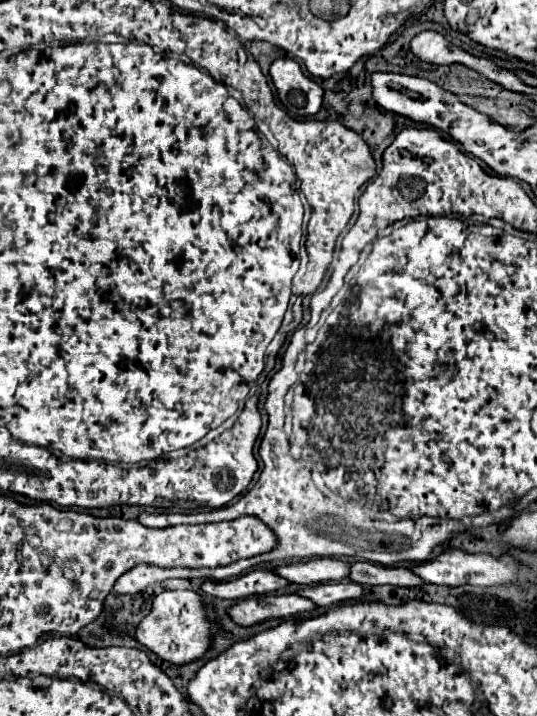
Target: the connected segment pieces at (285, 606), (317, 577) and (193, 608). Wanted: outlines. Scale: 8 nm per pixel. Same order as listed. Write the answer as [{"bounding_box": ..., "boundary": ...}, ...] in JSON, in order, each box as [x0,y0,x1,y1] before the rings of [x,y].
[{"bounding_box":[228,595,318,625],"boundary":[[[266,595],[244,599],[228,613],[238,625],[256,625],[272,619],[290,619],[294,615],[310,613],[314,609],[318,609],[318,605],[300,595]]]},{"bounding_box":[276,559,350,585],"boundary":[[[312,559],[306,563],[278,567],[276,573],[292,583],[300,585],[318,585],[328,581],[344,581],[350,575],[350,563],[340,559]]]},{"bounding_box":[136,591,212,665],"boundary":[[[164,591],[154,599],[152,611],[136,627],[136,639],[160,659],[174,665],[186,665],[202,659],[212,647],[212,625],[208,609],[196,591]]]}]

